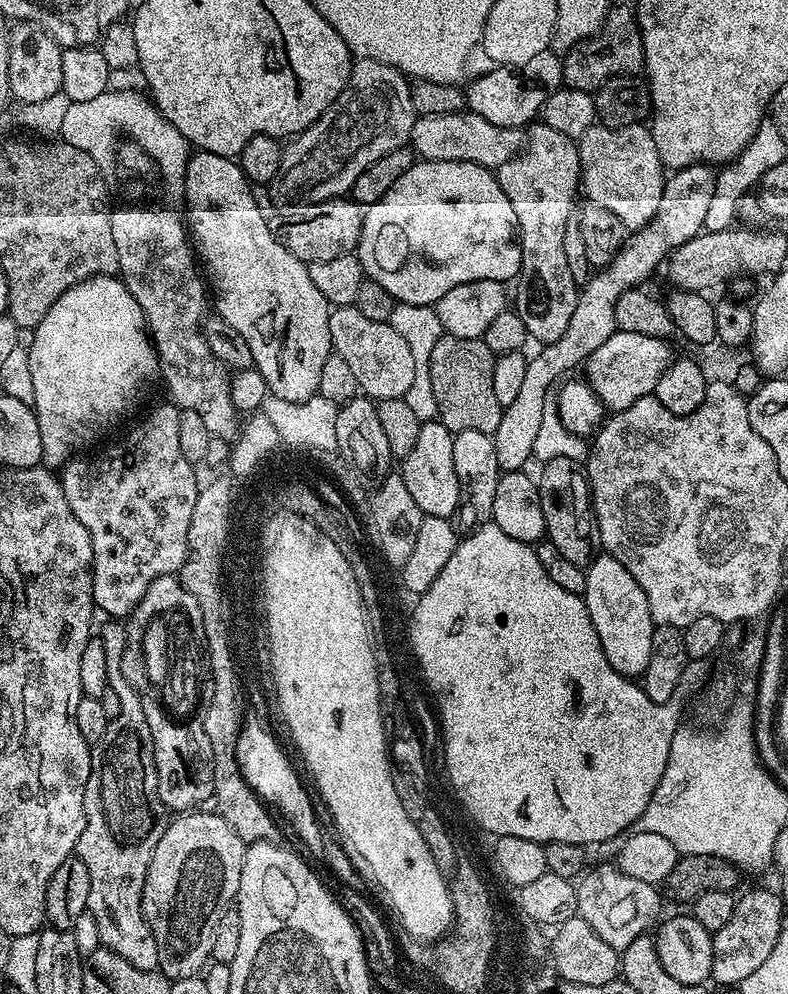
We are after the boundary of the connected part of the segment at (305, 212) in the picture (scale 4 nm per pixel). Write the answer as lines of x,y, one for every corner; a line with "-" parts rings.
351,198
327,200
321,204
301,204
289,216
272,216
272,232
294,254
294,258
310,265
327,262
330,258
342,258
342,254
353,254
359,249
362,238
362,222
365,209

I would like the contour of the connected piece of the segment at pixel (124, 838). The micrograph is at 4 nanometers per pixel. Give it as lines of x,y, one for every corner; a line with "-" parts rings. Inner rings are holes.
108,622
104,629
98,632
103,648
106,650
106,678
108,686
118,694
118,702
122,705
122,710
118,710
118,718
108,721
106,734
92,748
92,769
90,778
86,782
86,827
82,829
82,838
78,838
78,846
75,855
80,857
82,862
86,862
86,870
90,874
90,898
88,899
88,911
91,912
94,922
98,922
98,934
100,935
101,945
109,948
114,954
126,958
130,966
138,966
138,970
150,970
155,972
158,969
158,942
154,942
154,934
142,914
142,886
146,882
146,870
150,870
150,858
154,858
154,846
158,846
158,841
162,839
162,834
166,834
170,823
170,810
158,798
158,774
156,773
156,763
154,762
154,742
150,738
150,725
146,723
146,710
144,709
144,700
141,693
134,690
126,682
125,676
122,675
122,654
126,650
127,627
120,622

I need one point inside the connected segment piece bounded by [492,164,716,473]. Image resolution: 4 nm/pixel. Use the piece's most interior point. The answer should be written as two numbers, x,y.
686,195

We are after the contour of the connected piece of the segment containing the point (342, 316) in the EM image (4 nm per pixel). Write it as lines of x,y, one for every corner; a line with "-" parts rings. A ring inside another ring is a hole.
336,306
328,313
332,351
350,365
363,395
381,400
405,399
414,386
414,354
398,330
382,322
370,322
362,310
354,306

